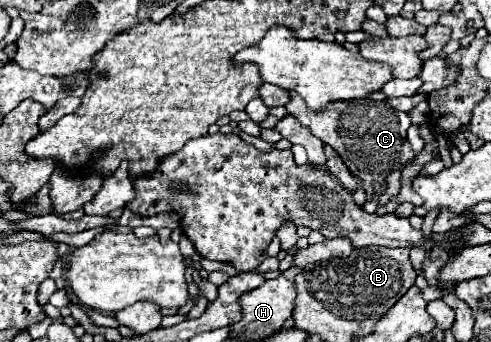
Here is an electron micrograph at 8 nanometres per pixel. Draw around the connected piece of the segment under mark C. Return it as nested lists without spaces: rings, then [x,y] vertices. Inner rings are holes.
[[[292,91],[290,101],[286,103],[286,111],[294,115],[302,125],[306,125],[312,135],[338,151],[346,167],[364,181],[366,195],[372,195],[374,181],[384,181],[390,171],[400,169],[404,163],[410,163],[414,159],[414,153],[406,141],[406,131],[410,127],[408,113],[396,111],[384,101],[350,99],[330,103],[324,111],[312,111],[310,107],[306,107],[304,99],[300,99],[300,95]]]

